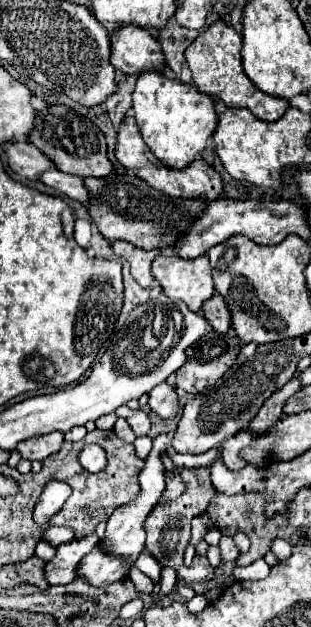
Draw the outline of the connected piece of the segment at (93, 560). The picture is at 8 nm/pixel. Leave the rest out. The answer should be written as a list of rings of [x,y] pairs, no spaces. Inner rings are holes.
[[[97,544],[77,566],[77,574],[85,576],[93,586],[113,584],[119,578],[125,578],[129,570],[131,566],[127,564],[127,558],[103,550],[101,544]]]

